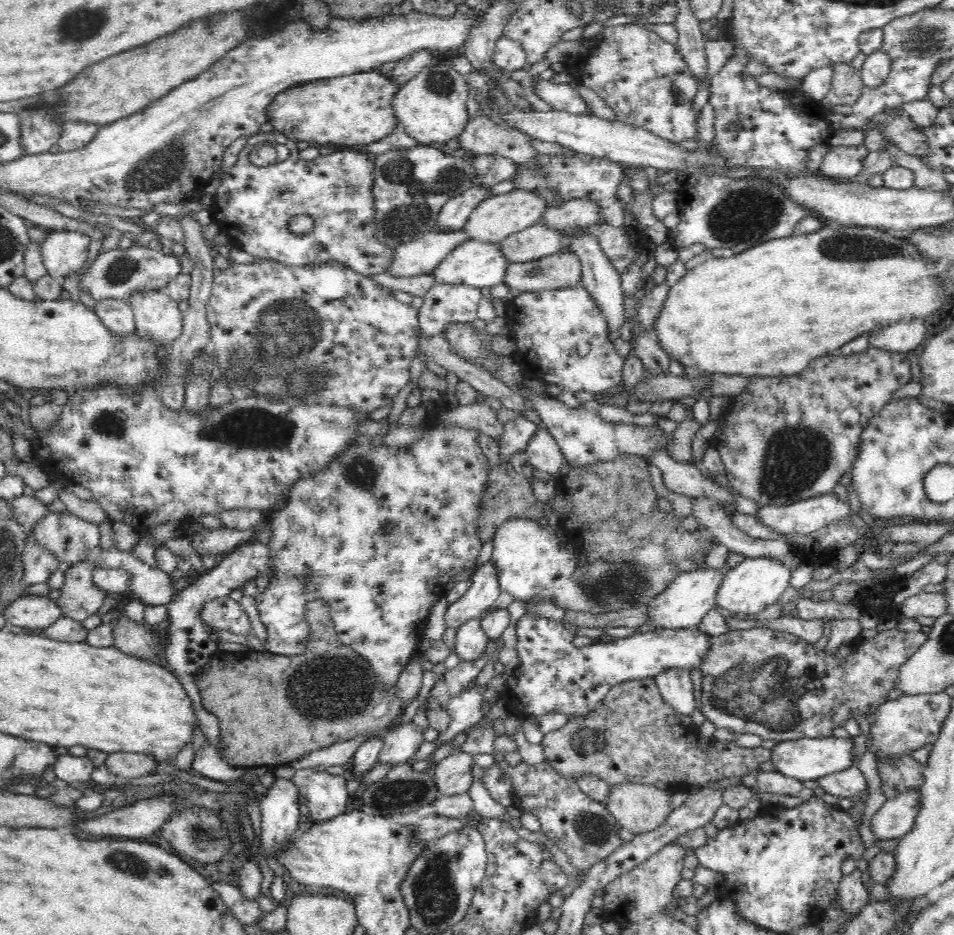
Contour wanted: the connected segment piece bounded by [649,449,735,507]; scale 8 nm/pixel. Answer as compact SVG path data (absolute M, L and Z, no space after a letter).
M664 449L653 454L649 460L662 471L664 485L669 491L690 498L712 498L724 506L735 507L733 490L708 480L693 464L673 460Z

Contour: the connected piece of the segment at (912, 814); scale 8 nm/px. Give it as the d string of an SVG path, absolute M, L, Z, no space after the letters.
M910 789L888 799L871 819L871 830L880 840L901 839L914 828L920 812L920 789Z

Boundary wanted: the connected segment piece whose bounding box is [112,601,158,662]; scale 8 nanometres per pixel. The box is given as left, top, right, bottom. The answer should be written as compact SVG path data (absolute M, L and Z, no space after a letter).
M125 601L112 610L119 614L113 623L114 646L128 655L152 662L158 662L156 648L158 642L152 639L152 632L144 623L134 622L124 611Z

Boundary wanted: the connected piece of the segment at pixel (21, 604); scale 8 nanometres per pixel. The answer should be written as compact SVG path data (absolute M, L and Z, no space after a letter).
M21 596L3 610L8 626L43 629L60 618L61 605L44 596Z

